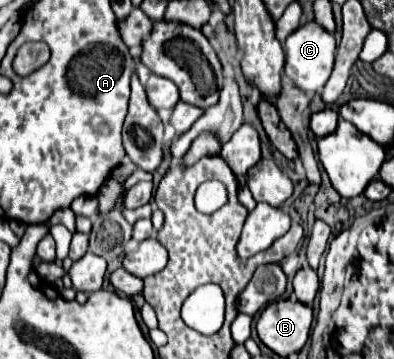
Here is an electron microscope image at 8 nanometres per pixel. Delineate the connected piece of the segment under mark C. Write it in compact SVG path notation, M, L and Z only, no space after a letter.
M309 22L301 28L297 28L285 42L285 54L287 54L287 64L285 64L285 76L303 92L315 94L321 92L323 84L329 80L331 70L333 70L333 60L335 60L335 38L329 34L325 28L321 28L315 22Z

